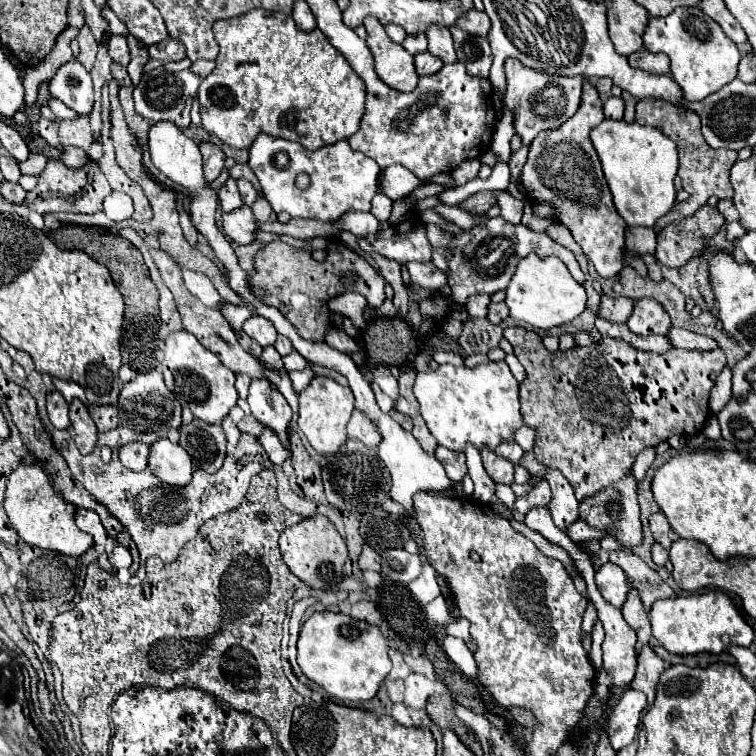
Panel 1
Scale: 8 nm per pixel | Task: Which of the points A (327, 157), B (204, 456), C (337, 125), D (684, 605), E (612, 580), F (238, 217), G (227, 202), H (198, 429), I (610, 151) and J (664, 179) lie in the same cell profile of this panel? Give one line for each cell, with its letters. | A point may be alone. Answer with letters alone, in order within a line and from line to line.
A
B H
C
D
E
F
G
I J

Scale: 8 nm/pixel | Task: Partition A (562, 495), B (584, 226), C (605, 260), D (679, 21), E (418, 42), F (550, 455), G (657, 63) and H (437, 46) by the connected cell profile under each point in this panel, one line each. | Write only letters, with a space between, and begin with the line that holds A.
A
B C
D
E
F
G
H

